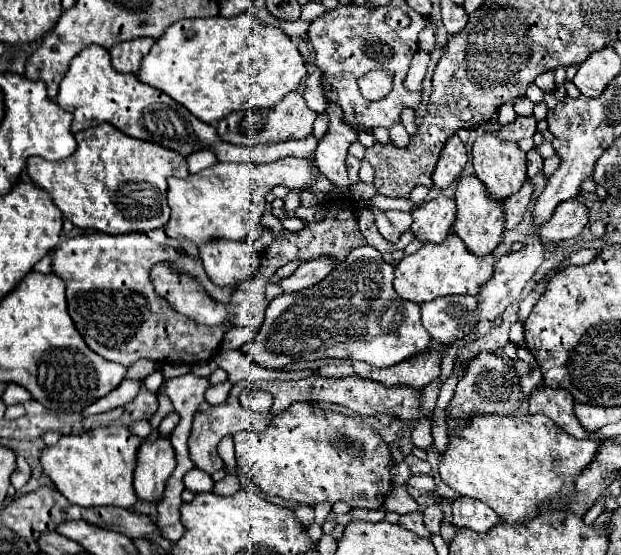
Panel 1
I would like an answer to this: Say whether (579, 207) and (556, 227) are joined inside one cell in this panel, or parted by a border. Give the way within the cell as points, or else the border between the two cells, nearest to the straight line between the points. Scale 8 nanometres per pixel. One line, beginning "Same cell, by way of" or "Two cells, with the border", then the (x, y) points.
Same cell, by way of (576, 220), (555, 223)

